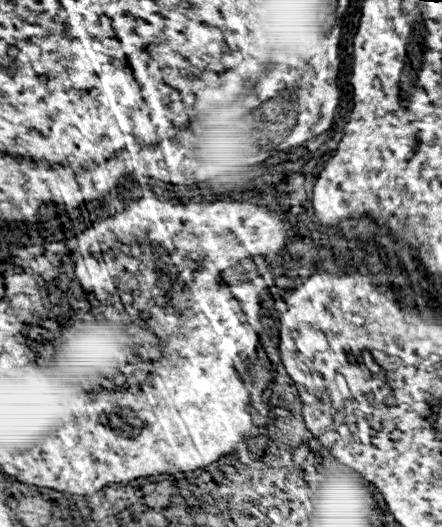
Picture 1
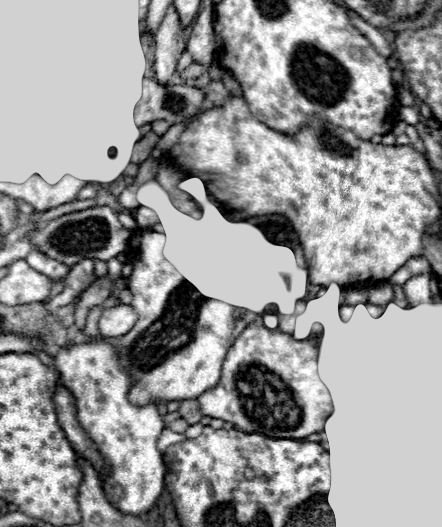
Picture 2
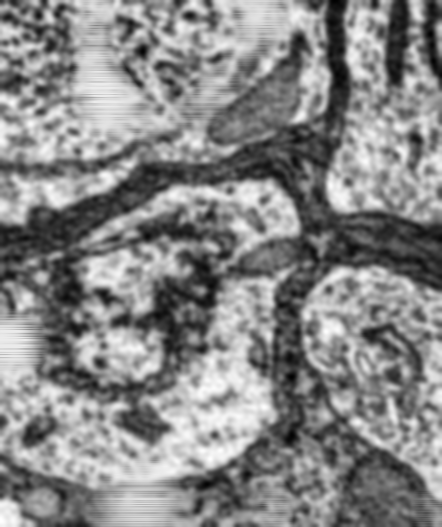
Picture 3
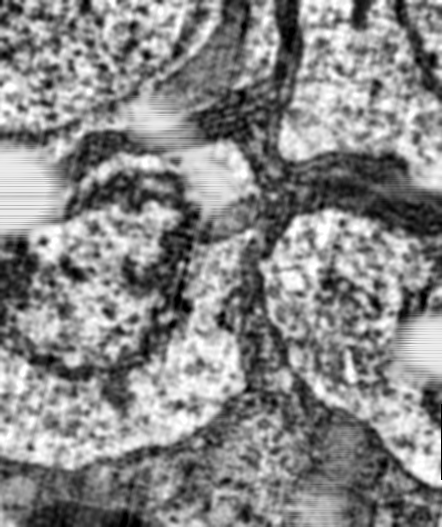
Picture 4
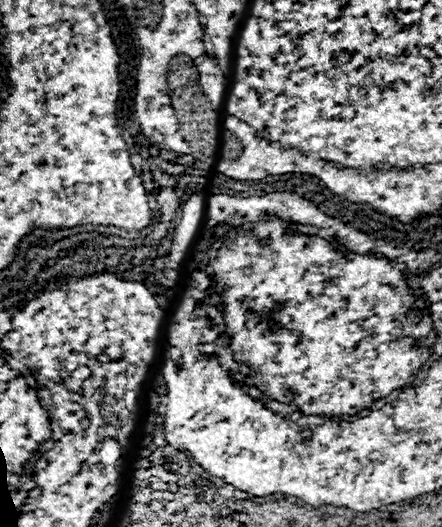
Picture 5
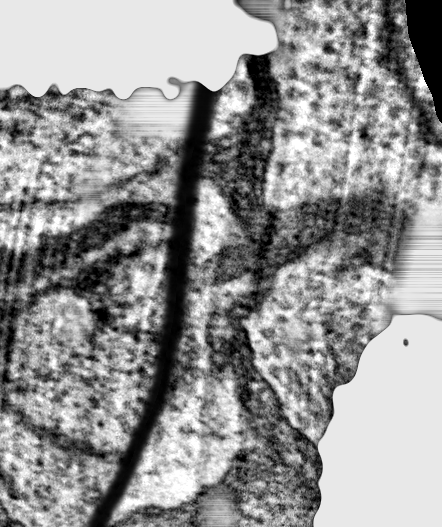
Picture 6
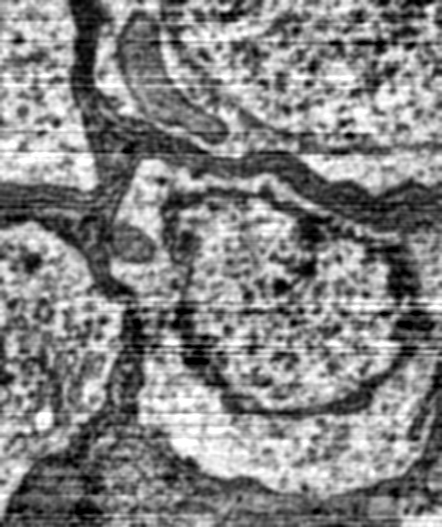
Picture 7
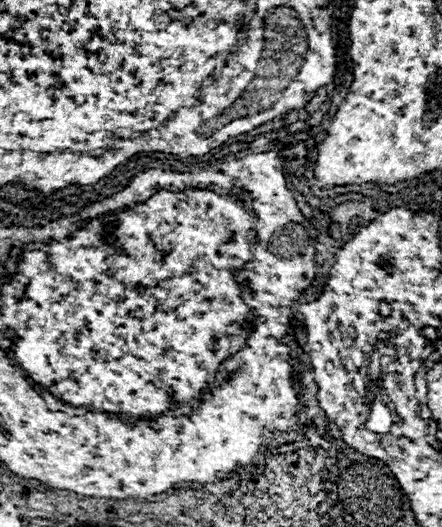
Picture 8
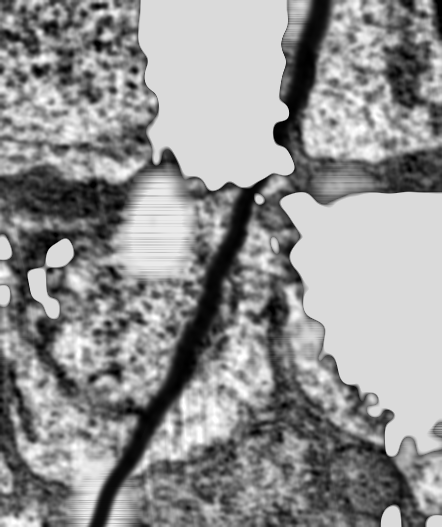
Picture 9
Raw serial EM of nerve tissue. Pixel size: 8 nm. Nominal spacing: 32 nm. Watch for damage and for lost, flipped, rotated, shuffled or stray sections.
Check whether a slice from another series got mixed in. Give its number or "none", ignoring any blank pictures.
2

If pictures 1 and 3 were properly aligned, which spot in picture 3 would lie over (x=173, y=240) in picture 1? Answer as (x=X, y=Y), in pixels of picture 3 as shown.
(x=205, y=221)

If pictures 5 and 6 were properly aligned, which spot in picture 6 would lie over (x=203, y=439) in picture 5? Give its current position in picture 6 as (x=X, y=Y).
(x=215, y=447)

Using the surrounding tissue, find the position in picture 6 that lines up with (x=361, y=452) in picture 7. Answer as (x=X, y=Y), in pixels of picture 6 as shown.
(x=73, y=507)

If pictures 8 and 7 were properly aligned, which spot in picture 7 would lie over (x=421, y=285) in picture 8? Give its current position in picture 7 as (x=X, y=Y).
(x=1, y=285)

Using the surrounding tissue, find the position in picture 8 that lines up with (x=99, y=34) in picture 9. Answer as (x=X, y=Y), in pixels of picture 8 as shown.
(x=89, y=43)

